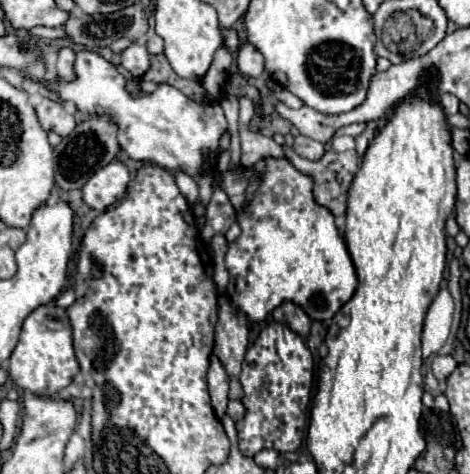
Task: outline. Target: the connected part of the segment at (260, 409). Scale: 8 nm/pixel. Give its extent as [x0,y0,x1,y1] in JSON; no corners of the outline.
[236,320,314,456]

